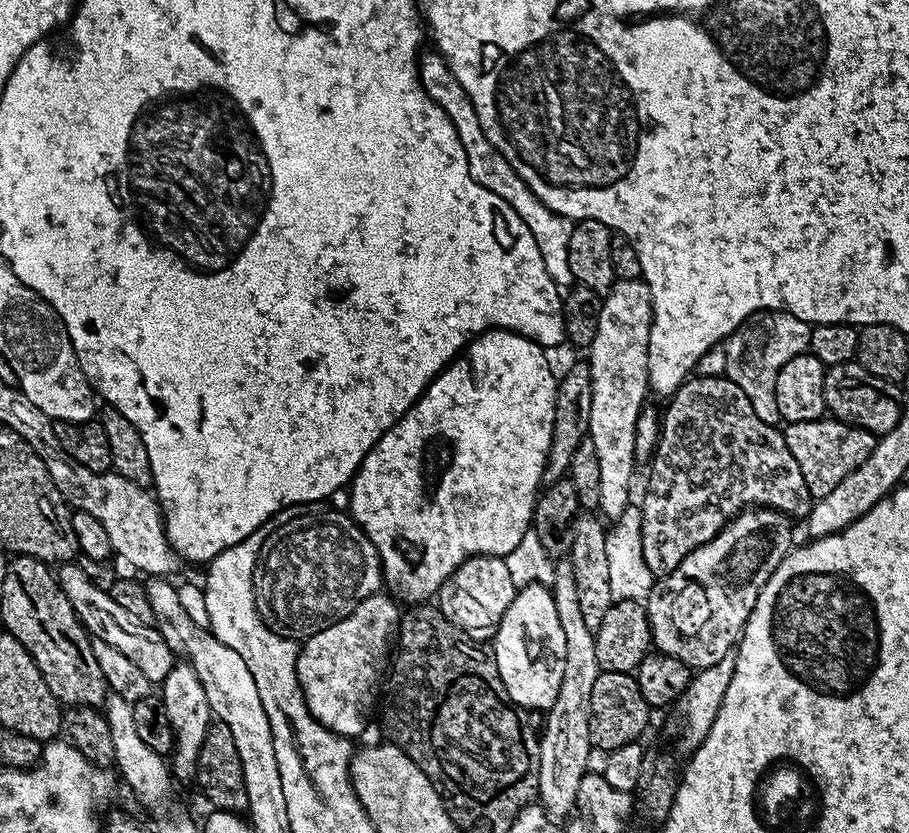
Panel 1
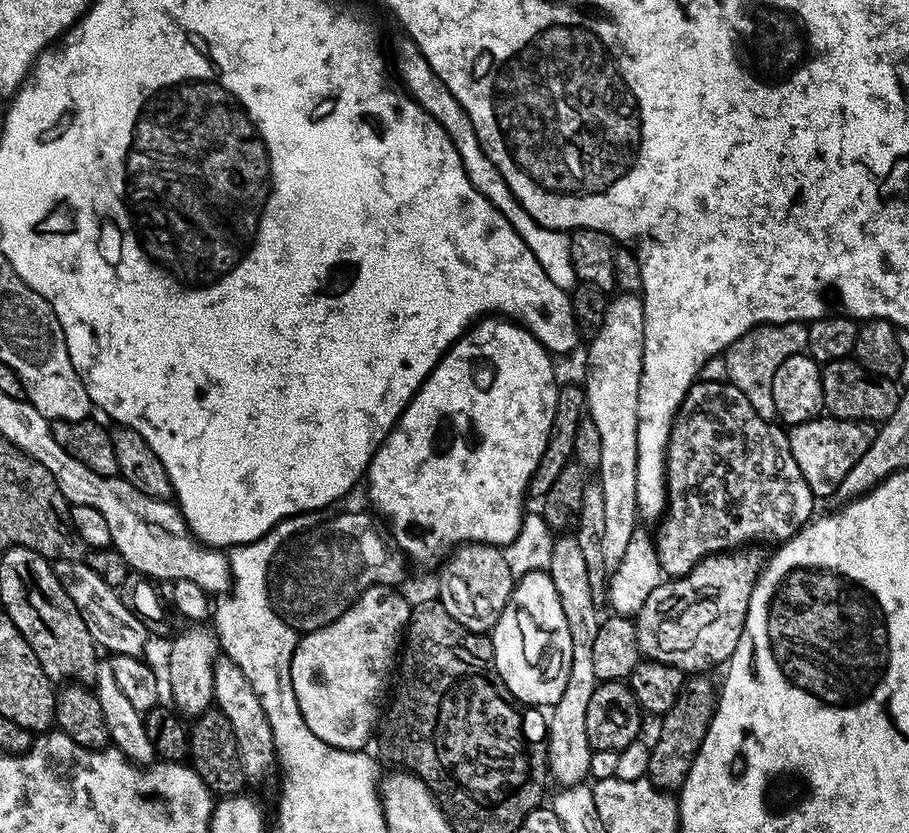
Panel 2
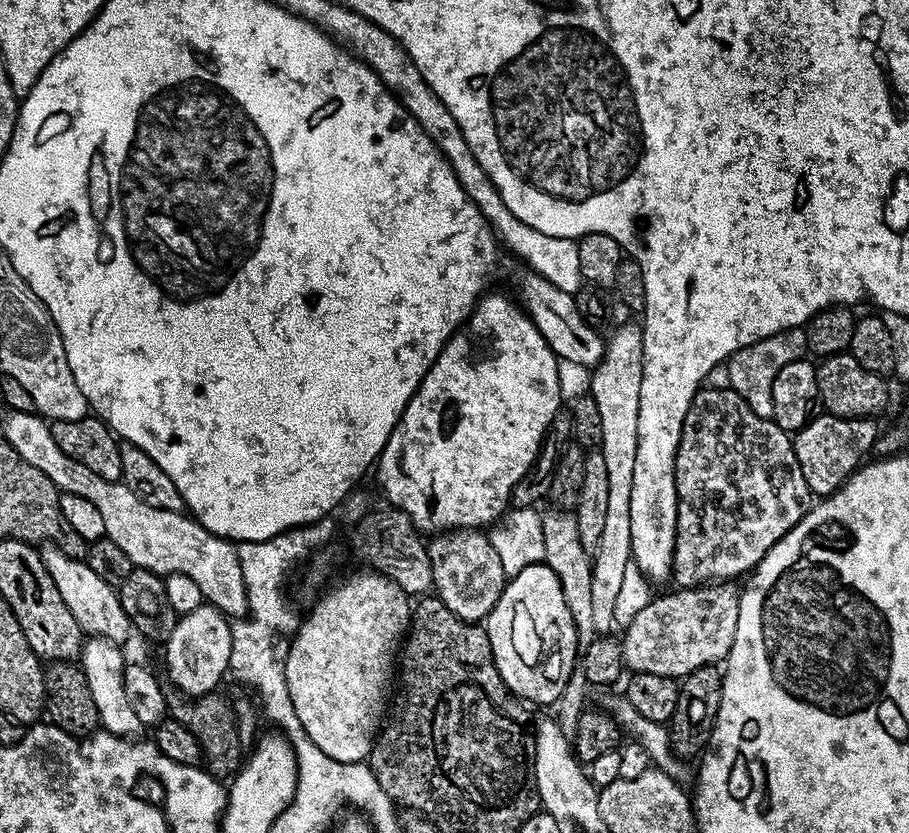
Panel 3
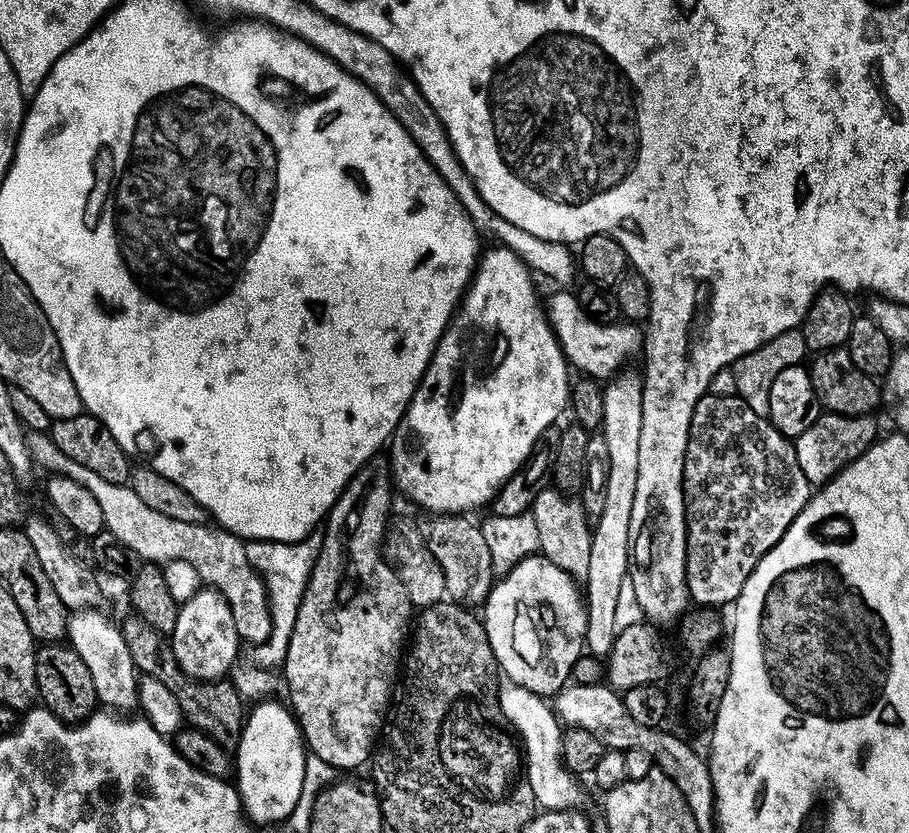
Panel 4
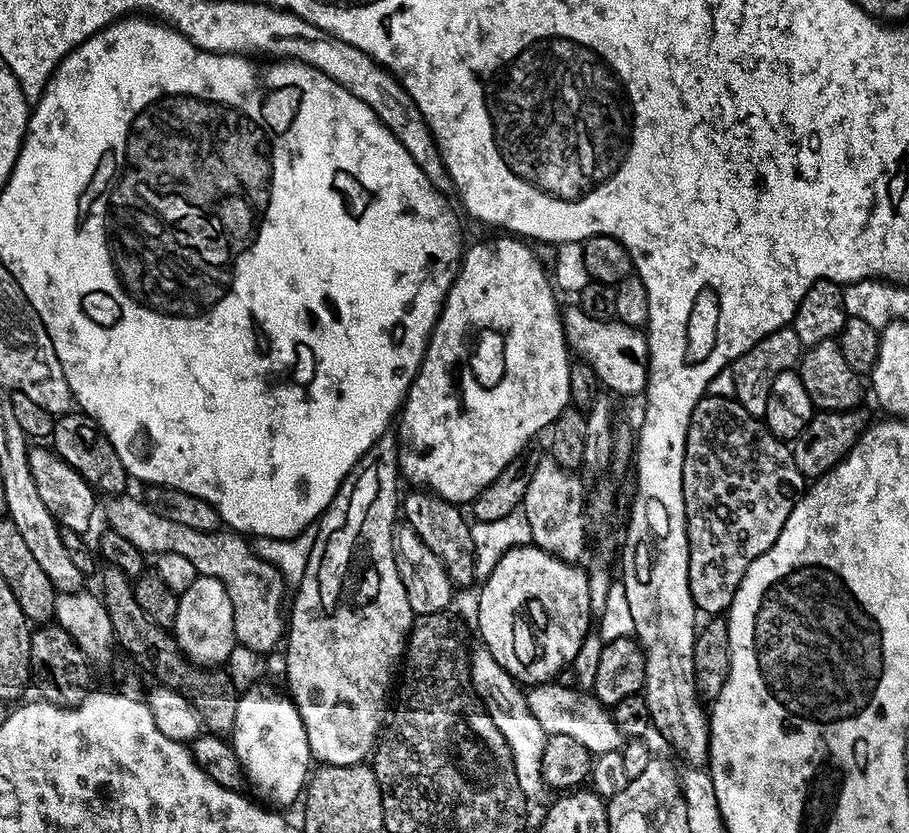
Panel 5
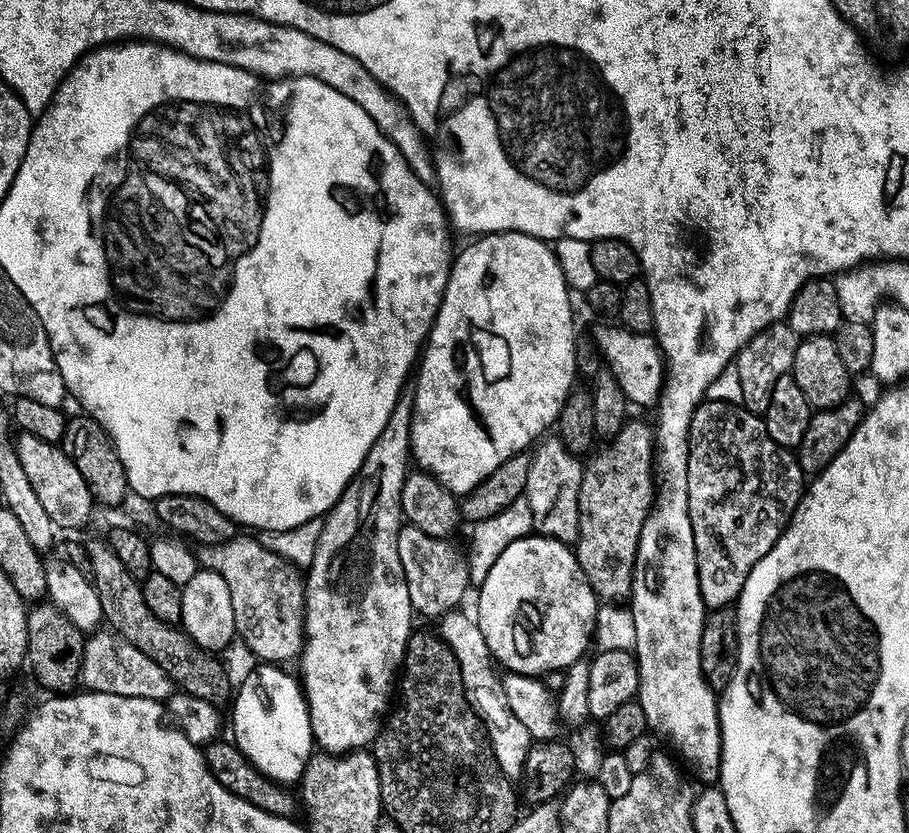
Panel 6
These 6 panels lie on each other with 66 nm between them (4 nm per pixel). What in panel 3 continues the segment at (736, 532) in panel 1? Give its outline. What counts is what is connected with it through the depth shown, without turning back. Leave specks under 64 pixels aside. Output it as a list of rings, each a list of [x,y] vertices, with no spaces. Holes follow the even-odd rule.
[[[713,582],[698,588],[657,595],[623,629],[623,667],[629,673],[683,678],[707,664],[727,661],[738,630],[740,592],[732,582]]]

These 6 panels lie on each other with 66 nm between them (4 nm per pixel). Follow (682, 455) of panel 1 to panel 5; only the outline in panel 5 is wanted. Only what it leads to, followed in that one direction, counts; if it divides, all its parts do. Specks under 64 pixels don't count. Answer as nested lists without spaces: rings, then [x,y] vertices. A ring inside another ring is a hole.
[[[706,394],[700,399],[698,406],[694,406],[692,417],[690,418],[690,426],[686,434],[684,501],[686,502],[686,518],[688,519],[688,585],[690,586],[692,600],[696,603],[696,607],[701,613],[724,614],[732,607],[732,599],[736,591],[740,589],[740,583],[746,574],[746,570],[762,553],[770,550],[770,546],[778,538],[782,526],[786,526],[786,518],[790,518],[792,508],[796,505],[797,500],[800,499],[805,484],[806,478],[798,470],[796,460],[792,457],[792,448],[785,441],[778,439],[768,429],[768,425],[764,423],[763,419],[752,416],[737,400]]]

